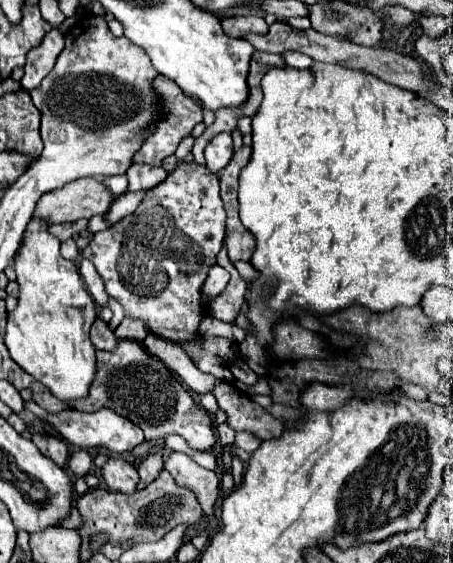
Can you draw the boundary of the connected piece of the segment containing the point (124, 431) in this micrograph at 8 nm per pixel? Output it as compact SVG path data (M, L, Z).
M31 400L24 402L24 408L41 420L51 423L63 435L63 439L67 439L69 443L77 443L79 447L103 447L105 445L107 449L111 449L109 453L127 453L143 441L143 431L139 427L135 427L135 423L131 423L129 419L123 419L121 415L115 415L115 411L111 411L109 407L103 407L95 413L61 411L61 413L49 414Z

